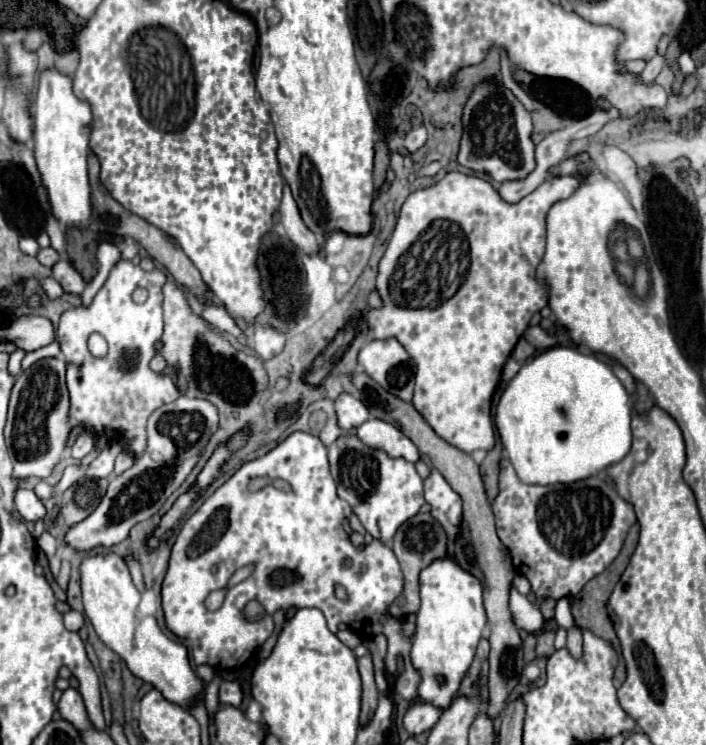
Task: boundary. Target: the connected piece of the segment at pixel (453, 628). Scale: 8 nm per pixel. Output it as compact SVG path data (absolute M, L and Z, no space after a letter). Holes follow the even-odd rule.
M434 560L420 574L420 598L422 606L416 614L416 632L412 644L412 664L422 674L418 694L424 702L436 708L448 708L452 696L458 692L464 674L468 672L476 646L486 628L486 612L482 606L480 582L464 572L454 560ZM438 678L450 680L450 688L440 688Z

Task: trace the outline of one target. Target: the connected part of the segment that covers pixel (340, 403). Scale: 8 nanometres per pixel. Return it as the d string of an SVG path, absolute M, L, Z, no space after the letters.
M340 394L336 398L336 414L340 426L360 426L368 420L368 408L364 408L364 404L352 394Z

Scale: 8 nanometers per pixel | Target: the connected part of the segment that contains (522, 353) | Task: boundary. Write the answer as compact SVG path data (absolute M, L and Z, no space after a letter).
M521 338L515 346L512 356L517 361L525 361L535 354L535 348L524 338Z

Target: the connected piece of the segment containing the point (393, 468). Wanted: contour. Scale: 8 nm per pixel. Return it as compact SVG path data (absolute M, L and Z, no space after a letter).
M354 434L340 436L328 448L328 460L332 476L338 484L338 496L350 504L352 512L360 518L366 532L382 544L390 544L400 524L416 516L420 506L424 504L422 478L418 476L414 464L406 462L404 458L392 460L384 452L360 444Z

